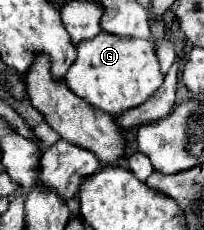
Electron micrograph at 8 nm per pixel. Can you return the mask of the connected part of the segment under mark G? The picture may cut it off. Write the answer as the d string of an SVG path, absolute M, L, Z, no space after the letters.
M100 32L98 36L76 46L76 60L66 72L64 80L70 90L82 96L86 102L116 116L142 104L152 92L160 88L164 76L160 74L158 58L150 40L134 40Z

